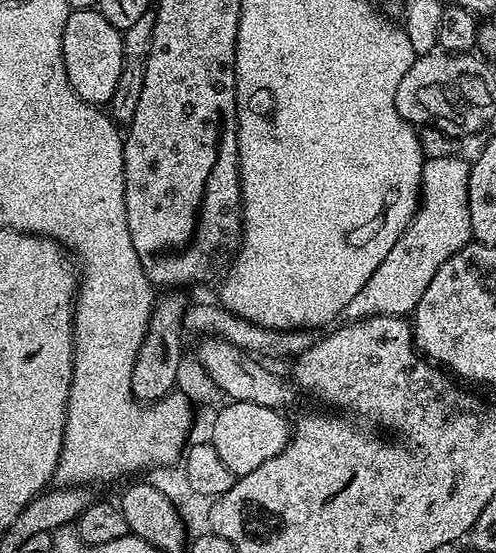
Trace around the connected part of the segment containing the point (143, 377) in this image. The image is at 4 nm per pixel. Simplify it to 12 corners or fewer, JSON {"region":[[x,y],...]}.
{"region":[[184,290],[155,297],[130,374],[136,400],[177,387]]}

